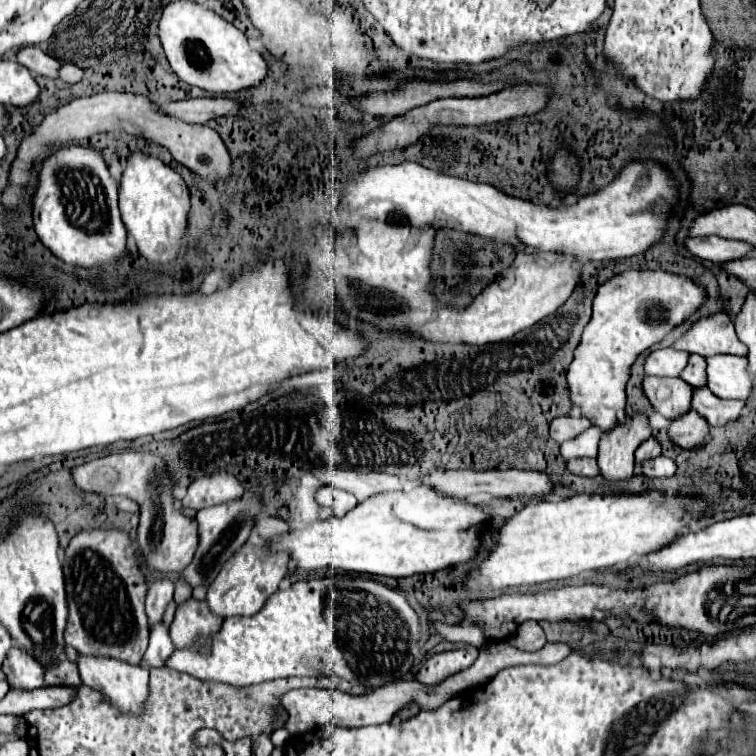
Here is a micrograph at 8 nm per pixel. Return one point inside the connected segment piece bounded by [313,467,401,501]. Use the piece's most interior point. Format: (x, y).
(362, 485)

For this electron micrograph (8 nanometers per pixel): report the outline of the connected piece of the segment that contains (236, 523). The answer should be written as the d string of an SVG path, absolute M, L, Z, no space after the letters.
M247 491L241 499L237 501L229 501L217 507L209 507L209 509L201 509L197 513L197 525L199 525L199 547L197 553L191 561L191 565L181 573L181 577L185 579L187 585L191 585L191 589L203 585L209 587L215 577L219 575L219 571L223 569L223 563L227 563L227 559L231 559L231 555L235 555L235 551L247 541L255 517L261 513L261 503L257 501L257 497Z

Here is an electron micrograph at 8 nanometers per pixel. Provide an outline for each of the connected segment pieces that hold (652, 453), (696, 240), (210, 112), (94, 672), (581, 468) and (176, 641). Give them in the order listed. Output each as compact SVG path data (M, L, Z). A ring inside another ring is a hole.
M647 439L645 443L639 445L639 449L635 451L635 475L641 475L639 467L643 461L647 461L649 457L659 457L661 455L661 445L657 443L657 439Z
M693 237L685 239L685 249L703 261L727 263L733 259L745 257L753 247L749 243L721 239L721 237Z
M187 99L187 101L175 101L165 103L159 107L163 115L171 115L177 119L183 119L187 123L207 123L209 119L229 115L237 109L237 103L231 99Z
M79 655L77 665L79 665L83 685L89 685L97 693L101 693L103 699L115 705L121 713L127 713L133 717L141 717L145 713L145 703L149 697L149 671L145 667L141 665L135 667L117 659L101 659L101 657L93 659L85 655Z
M571 459L567 463L567 469L569 469L569 473L581 475L581 477L595 477L599 473L595 459Z
M189 599L175 613L175 621L169 629L175 649L195 649L201 655L211 653L211 639L221 629L221 619L215 617L205 601Z

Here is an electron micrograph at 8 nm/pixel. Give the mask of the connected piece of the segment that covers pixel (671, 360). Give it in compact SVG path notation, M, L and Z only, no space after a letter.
M659 349L647 355L645 359L645 373L655 377L679 377L683 367L687 365L689 353L675 351L675 349Z

